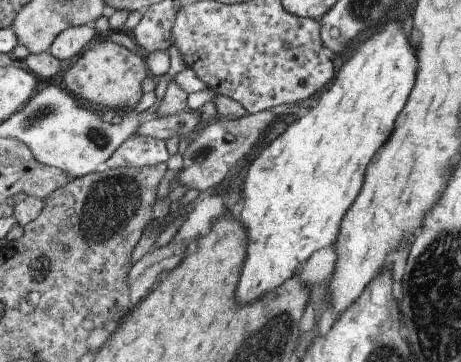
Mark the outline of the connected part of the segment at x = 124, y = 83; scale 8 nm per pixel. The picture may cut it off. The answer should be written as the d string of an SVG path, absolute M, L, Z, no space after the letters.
M97 42L90 46L82 56L71 66L68 71L61 73L61 85L70 94L80 100L92 102L99 106L100 111L106 110L132 110L140 102L144 90L142 82L150 76L146 61L136 56L126 46L116 42Z

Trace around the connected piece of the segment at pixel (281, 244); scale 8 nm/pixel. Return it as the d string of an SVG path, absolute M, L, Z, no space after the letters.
M394 17L376 28L368 38L360 40L351 52L336 72L332 86L320 94L316 106L288 124L288 128L274 138L249 166L244 180L246 204L240 218L250 232L248 240L252 246L248 246L246 264L238 284L240 302L252 302L264 292L280 286L302 262L306 262L308 256L312 256L314 250L326 248L336 240L346 210L362 190L364 174L372 156L388 140L388 134L392 134L394 122L416 82L416 50L404 34L402 22Z

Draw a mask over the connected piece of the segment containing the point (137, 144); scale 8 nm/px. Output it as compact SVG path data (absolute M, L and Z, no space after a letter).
M138 136L127 138L108 160L109 168L142 168L166 163L170 158L166 142L152 137Z

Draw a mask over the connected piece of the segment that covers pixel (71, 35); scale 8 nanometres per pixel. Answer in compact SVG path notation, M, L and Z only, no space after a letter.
M93 24L67 28L54 38L54 42L48 48L48 52L51 52L60 61L70 60L76 54L80 54L80 50L88 42L96 39L98 35L99 33Z

